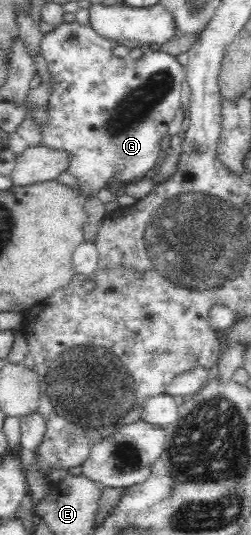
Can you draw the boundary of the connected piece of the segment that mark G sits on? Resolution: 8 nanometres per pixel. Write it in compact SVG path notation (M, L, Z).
M78 21L54 26L52 32L44 33L40 41L39 48L54 83L52 96L46 104L48 124L42 128L42 144L70 153L67 172L78 180L82 201L87 194L96 195L98 189L109 188L106 185L111 180L128 184L141 179L162 156L160 140L167 134L168 125L181 107L180 90L186 80L186 69L178 58L164 50L153 50L148 43L138 42L131 45L141 46L143 53L140 59L121 58L112 51L119 43L100 36L89 25Z

